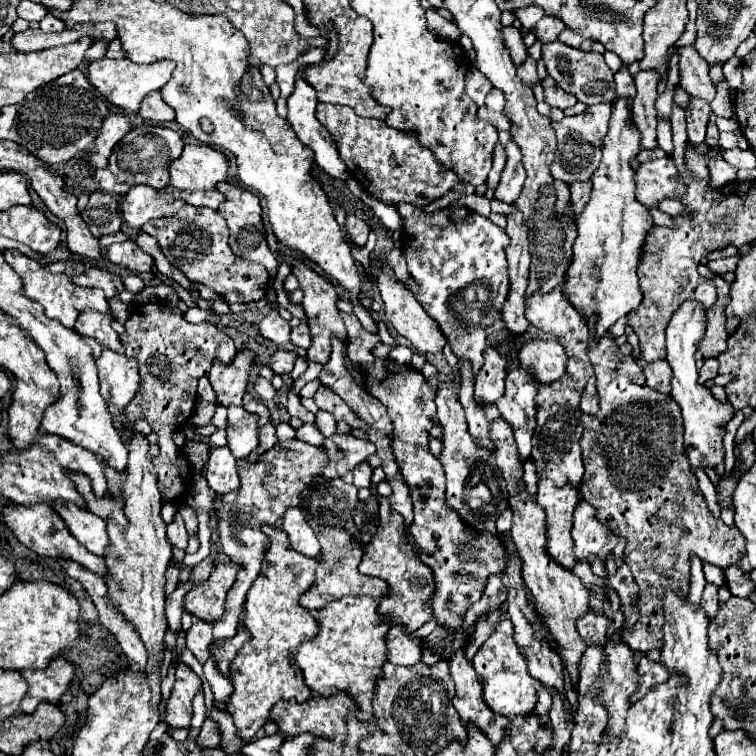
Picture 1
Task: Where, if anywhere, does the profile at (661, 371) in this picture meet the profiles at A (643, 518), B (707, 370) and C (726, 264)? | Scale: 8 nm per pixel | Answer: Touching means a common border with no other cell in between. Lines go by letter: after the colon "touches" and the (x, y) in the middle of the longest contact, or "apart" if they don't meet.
A: touches (648, 385)
B: apart
C: apart

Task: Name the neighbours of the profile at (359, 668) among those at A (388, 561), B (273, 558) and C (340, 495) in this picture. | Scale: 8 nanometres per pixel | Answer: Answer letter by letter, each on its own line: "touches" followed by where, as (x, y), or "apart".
A: touches (377, 610)
B: touches (297, 650)
C: touches (338, 599)

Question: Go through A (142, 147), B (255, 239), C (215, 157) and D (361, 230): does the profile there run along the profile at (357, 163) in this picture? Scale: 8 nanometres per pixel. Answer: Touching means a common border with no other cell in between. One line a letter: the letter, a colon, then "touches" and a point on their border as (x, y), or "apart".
A: apart
B: apart
C: apart
D: apart

